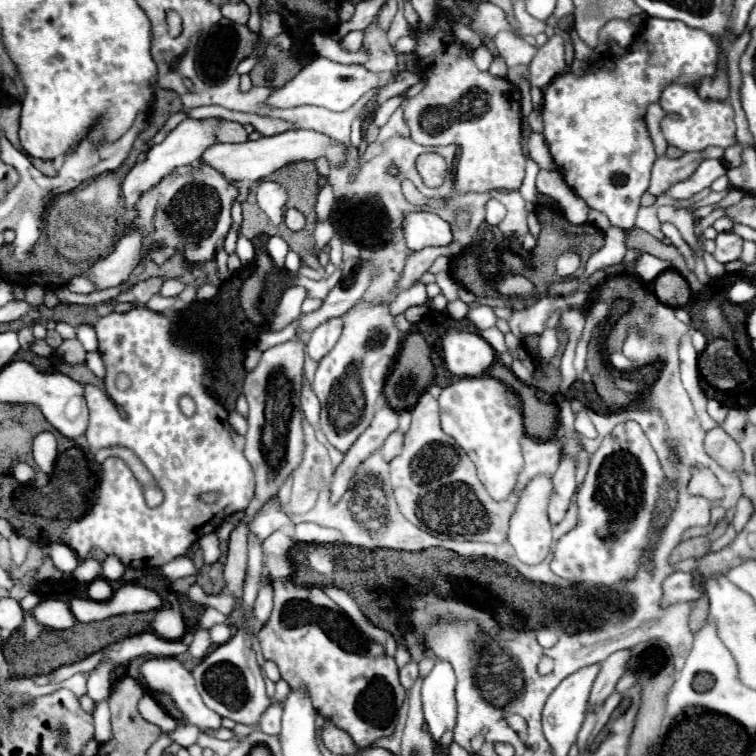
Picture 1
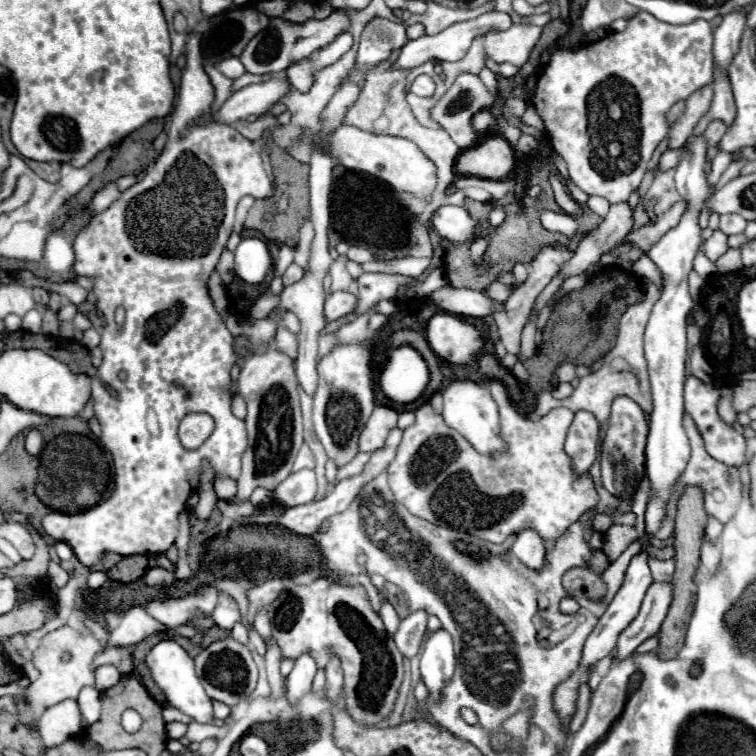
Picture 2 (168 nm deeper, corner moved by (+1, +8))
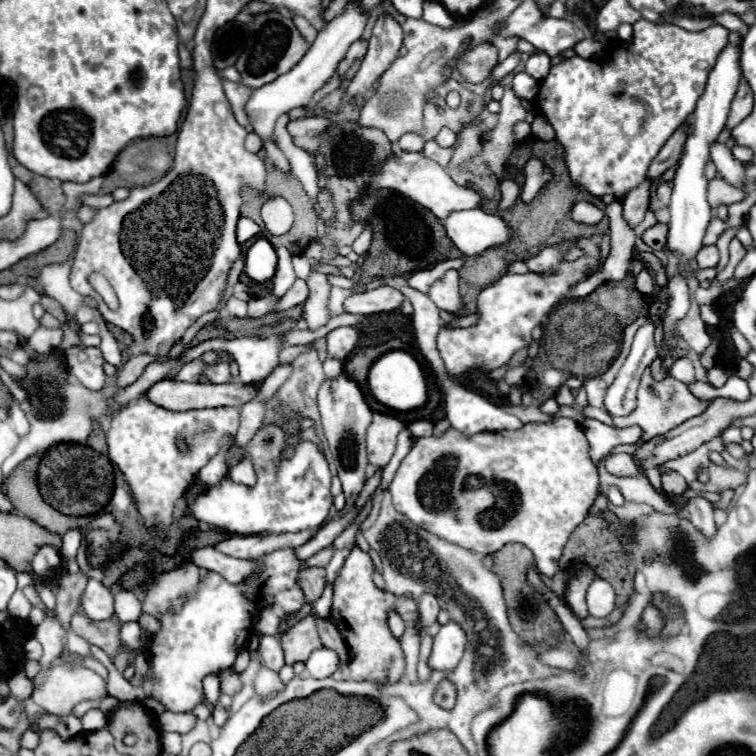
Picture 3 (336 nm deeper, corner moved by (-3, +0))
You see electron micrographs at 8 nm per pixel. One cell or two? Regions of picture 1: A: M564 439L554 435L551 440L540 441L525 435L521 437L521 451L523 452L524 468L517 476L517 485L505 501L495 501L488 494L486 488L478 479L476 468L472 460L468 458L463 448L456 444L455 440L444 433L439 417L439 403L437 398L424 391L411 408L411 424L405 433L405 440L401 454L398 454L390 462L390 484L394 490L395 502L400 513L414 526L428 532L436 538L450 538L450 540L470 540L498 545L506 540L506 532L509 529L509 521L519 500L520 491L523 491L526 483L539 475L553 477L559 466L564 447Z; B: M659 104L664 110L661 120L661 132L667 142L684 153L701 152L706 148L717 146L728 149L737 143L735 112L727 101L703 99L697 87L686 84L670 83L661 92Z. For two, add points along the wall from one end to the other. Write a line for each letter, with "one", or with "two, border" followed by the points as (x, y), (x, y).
A: one
B: one

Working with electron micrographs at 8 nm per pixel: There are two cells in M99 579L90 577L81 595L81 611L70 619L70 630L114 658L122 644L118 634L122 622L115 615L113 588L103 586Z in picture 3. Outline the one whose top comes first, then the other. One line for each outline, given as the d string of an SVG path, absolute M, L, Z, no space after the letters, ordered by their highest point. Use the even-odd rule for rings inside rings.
M91 576L83 595L80 609L87 617L96 621L110 620L115 614L113 588L103 586L99 577Z
M77 611L70 619L70 630L90 644L104 650L111 658L115 657L117 649L122 644L118 634L121 627L122 622L115 614L110 620L96 621Z

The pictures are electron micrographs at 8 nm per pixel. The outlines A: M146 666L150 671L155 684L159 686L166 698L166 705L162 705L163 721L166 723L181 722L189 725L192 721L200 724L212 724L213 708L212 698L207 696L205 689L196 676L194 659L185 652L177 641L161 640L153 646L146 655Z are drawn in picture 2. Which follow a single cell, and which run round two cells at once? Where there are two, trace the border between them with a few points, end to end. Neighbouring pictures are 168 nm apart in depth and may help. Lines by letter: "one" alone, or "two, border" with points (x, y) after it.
A: two, border (167, 704), (186, 713), (192, 720)

